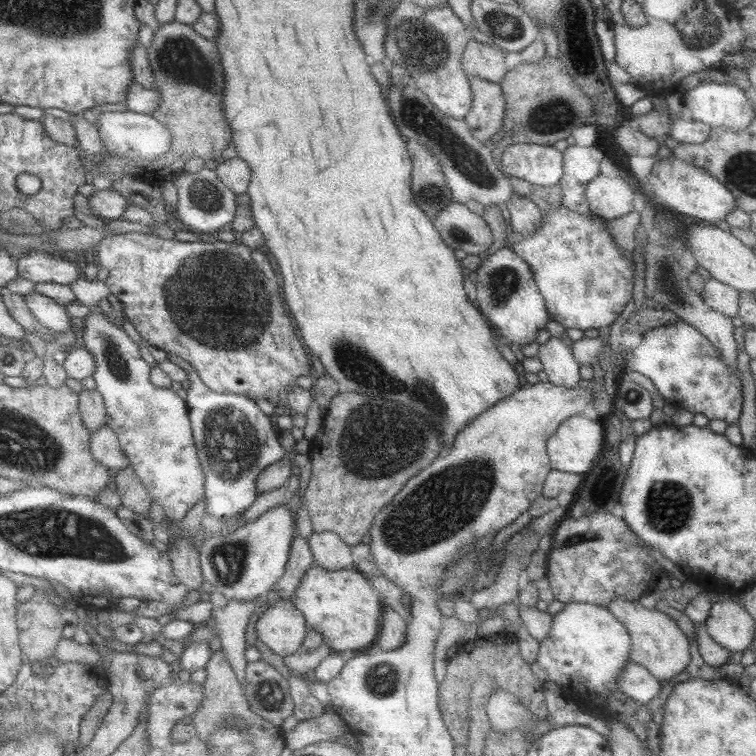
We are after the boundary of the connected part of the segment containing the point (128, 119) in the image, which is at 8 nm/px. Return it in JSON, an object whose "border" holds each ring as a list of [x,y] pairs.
{"border":[[[132,110],[126,112],[108,112],[99,114],[97,124],[107,152],[119,154],[126,158],[142,158],[146,162],[154,162],[156,158],[162,158],[170,154],[174,133],[170,127],[166,127],[165,122],[160,122],[153,114],[145,114]]]}

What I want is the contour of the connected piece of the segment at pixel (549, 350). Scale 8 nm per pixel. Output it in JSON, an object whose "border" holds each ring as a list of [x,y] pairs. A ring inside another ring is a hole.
{"border":[[[551,336],[548,342],[541,344],[537,357],[542,361],[543,371],[552,385],[564,388],[578,386],[581,365],[560,337]]]}

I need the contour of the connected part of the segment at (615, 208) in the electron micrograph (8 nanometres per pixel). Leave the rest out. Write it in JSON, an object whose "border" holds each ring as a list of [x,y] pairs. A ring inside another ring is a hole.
{"border":[[[598,175],[586,185],[585,197],[591,214],[612,221],[634,213],[634,189],[622,178]]]}

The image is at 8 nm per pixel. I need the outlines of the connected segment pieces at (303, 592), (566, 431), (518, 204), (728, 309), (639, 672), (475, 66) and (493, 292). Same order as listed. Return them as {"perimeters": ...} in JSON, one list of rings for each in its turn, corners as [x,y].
{"perimeters":[[[[321,564],[310,567],[308,576],[304,578],[302,586],[298,588],[296,596],[292,599],[294,605],[304,614],[310,626],[309,630],[319,630],[325,637],[325,644],[330,645],[335,652],[351,652],[366,647],[377,647],[381,629],[385,625],[386,604],[384,596],[374,586],[372,577],[355,570],[329,570]]],[[[577,414],[562,421],[557,431],[548,437],[547,453],[553,469],[582,474],[590,472],[604,443],[601,421]]],[[[515,192],[507,202],[507,208],[511,214],[514,233],[528,237],[534,235],[534,231],[538,231],[543,221],[543,214],[527,195]]],[[[715,278],[708,279],[701,293],[702,300],[724,316],[733,318],[739,311],[739,290]]],[[[630,661],[617,676],[617,688],[638,704],[647,705],[662,687],[660,687],[660,679],[652,676],[647,668]]],[[[472,38],[462,53],[461,65],[467,76],[476,75],[493,83],[502,82],[508,72],[505,52],[500,47]]],[[[505,247],[489,254],[475,267],[477,271],[477,298],[474,300],[476,306],[480,306],[481,313],[489,320],[495,330],[499,330],[510,342],[523,345],[531,343],[538,330],[546,328],[546,323],[551,320],[545,298],[538,290],[530,265],[519,257],[514,250]]]]}

